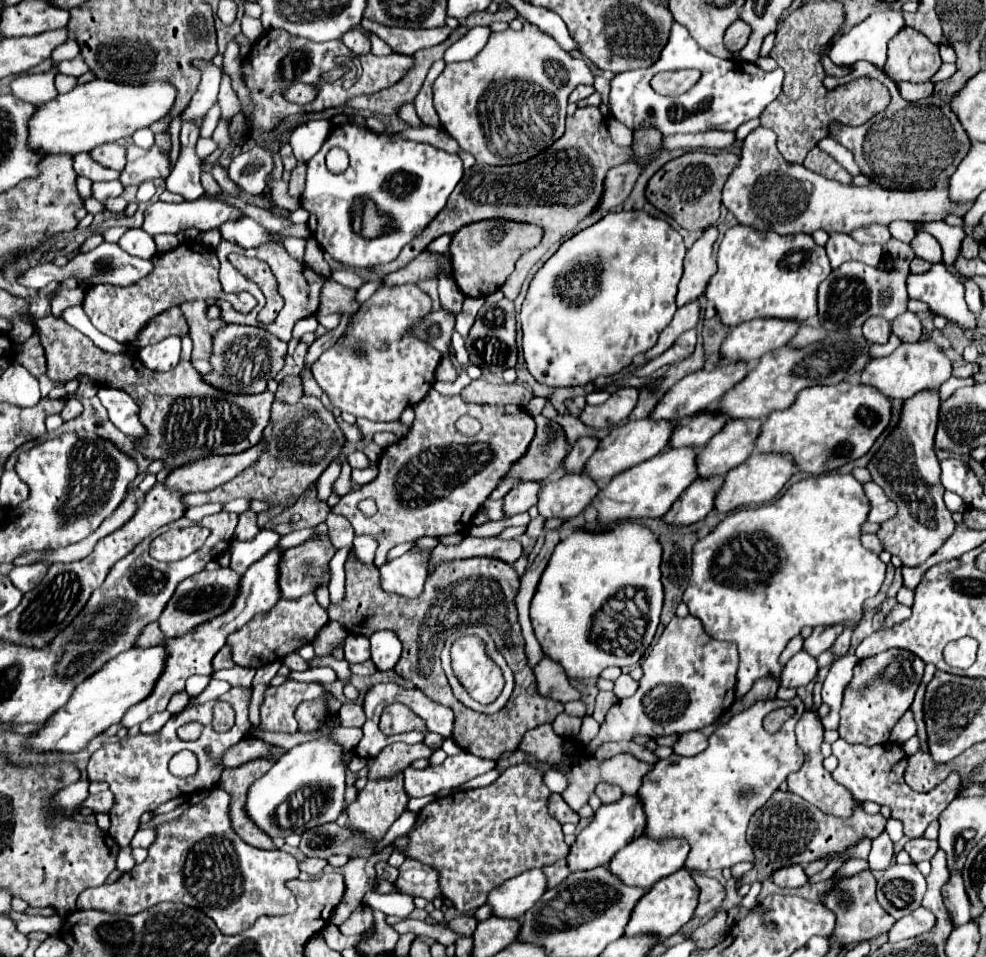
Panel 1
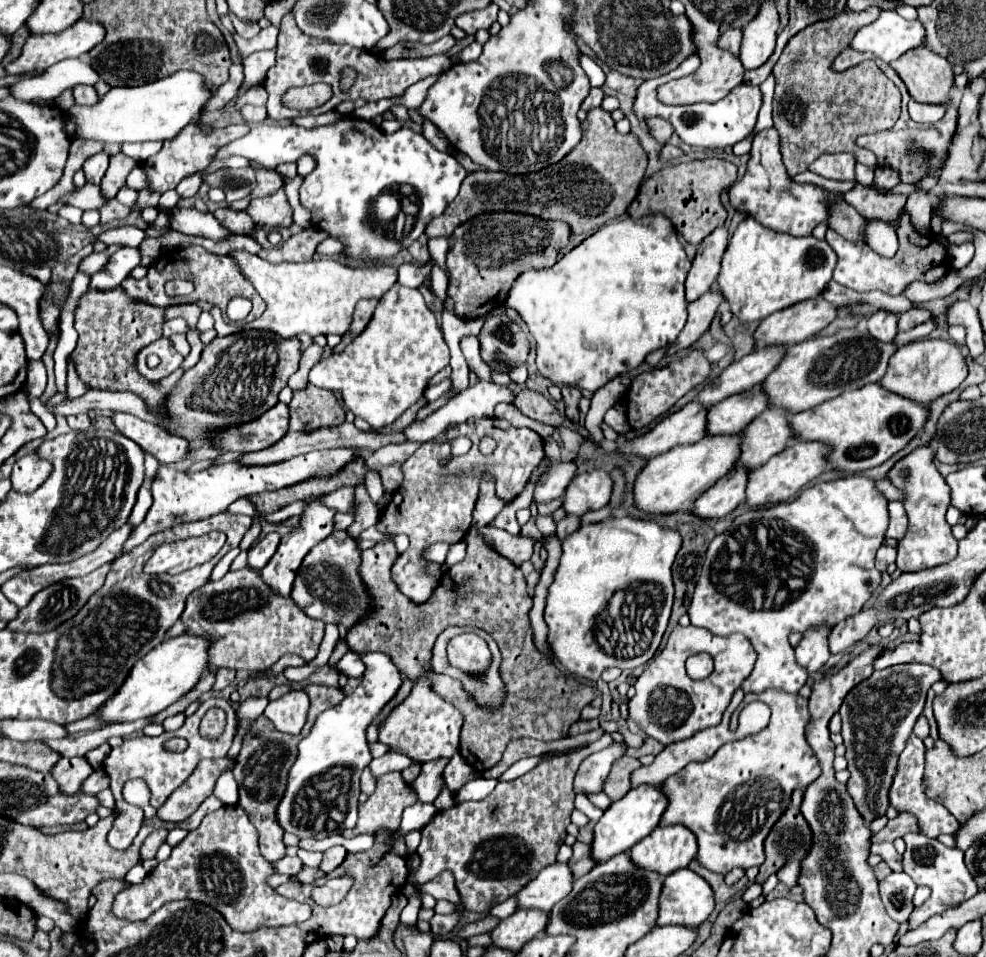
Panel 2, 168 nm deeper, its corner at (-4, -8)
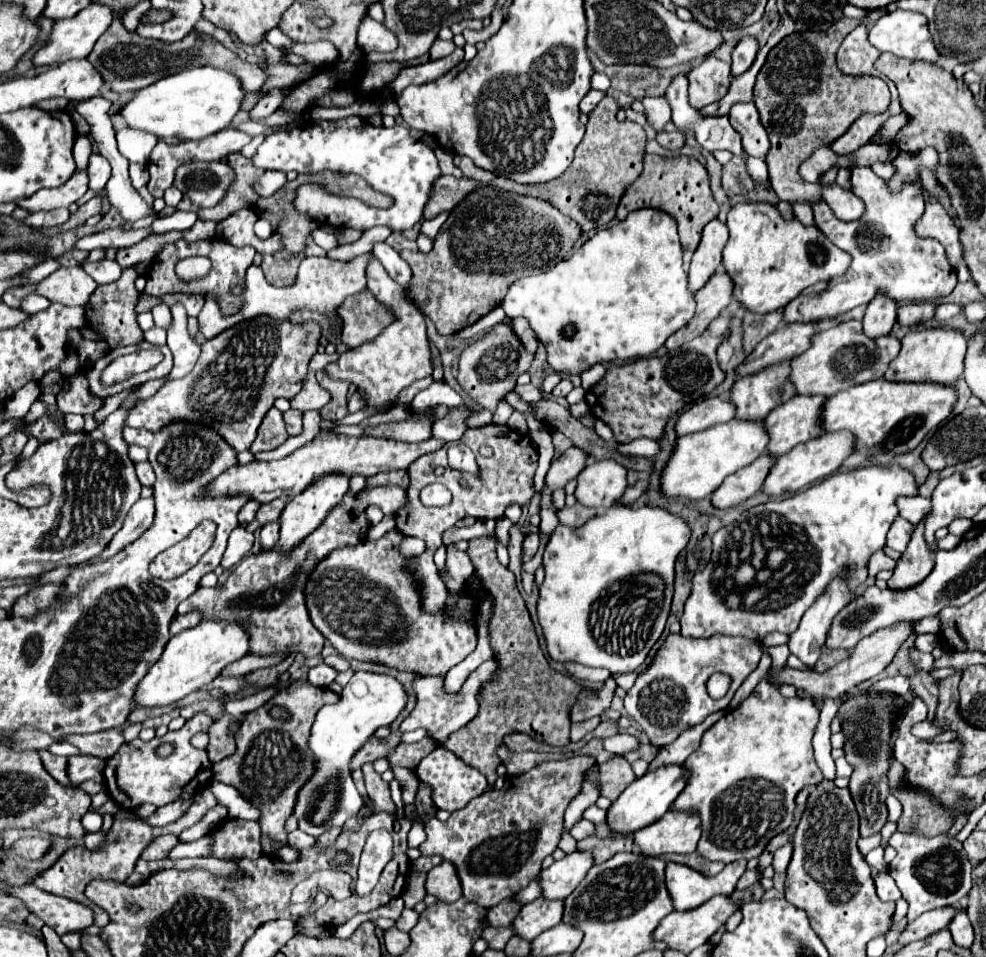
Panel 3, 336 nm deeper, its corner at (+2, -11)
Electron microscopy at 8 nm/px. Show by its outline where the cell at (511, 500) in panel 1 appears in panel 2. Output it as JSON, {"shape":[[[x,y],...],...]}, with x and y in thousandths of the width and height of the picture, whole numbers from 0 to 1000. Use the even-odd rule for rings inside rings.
{"shape":[[[573,479],[567,485],[561,485],[545,504],[543,525],[557,525],[569,518],[575,512],[577,504],[583,499],[583,495],[585,495],[585,485],[579,479]]]}

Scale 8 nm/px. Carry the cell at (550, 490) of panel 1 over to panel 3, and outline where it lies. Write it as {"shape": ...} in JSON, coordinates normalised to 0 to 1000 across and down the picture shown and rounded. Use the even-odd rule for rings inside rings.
{"shape":[[[608,480],[585,496],[583,521],[593,530],[618,532],[636,511],[636,490],[620,480]]]}

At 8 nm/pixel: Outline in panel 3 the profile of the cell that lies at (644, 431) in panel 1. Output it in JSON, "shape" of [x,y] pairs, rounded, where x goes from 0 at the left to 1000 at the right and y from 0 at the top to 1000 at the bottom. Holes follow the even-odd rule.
{"shape":[[[737,413],[719,415],[709,421],[703,421],[689,434],[685,442],[685,452],[691,457],[705,450],[715,450],[723,444],[741,440],[743,434],[745,434],[745,425],[741,423]]]}

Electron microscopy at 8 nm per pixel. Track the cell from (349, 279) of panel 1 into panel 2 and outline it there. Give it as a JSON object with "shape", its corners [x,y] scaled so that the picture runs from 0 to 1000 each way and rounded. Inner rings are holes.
{"shape":[[[236,263],[236,270],[246,270],[246,284],[257,295],[265,311],[269,311],[271,324],[257,336],[230,339],[226,334],[224,324],[216,321],[214,330],[220,351],[230,351],[251,343],[275,345],[287,353],[297,353],[307,347],[315,351],[322,349],[348,351],[358,336],[360,318],[366,311],[386,311],[403,295],[403,280],[399,280],[397,276],[356,280],[336,270],[317,270],[313,274],[303,274],[303,276],[297,274],[273,276],[271,272],[253,263]]]}

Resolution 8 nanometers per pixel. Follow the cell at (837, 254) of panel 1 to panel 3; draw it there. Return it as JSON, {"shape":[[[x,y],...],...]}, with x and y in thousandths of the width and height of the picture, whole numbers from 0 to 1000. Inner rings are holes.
{"shape":[[[883,175],[863,177],[863,191],[865,191],[865,202],[871,204],[879,214],[879,220],[875,223],[873,229],[863,231],[863,233],[851,231],[837,210],[829,210],[825,214],[825,223],[827,223],[829,239],[841,252],[845,252],[845,256],[863,264],[865,275],[863,275],[863,279],[859,281],[857,287],[845,289],[841,294],[841,300],[835,306],[810,308],[810,310],[806,310],[806,315],[796,319],[796,323],[794,323],[794,338],[796,340],[802,340],[802,338],[831,338],[831,335],[837,335],[837,333],[847,333],[847,331],[863,325],[865,321],[869,321],[873,317],[881,317],[889,308],[900,308],[906,315],[948,315],[948,312],[960,310],[967,304],[967,300],[971,298],[971,285],[962,277],[956,256],[950,250],[942,250],[942,248],[938,250],[938,248],[932,248],[928,243],[928,233],[938,223],[936,202],[930,193],[918,195],[914,202],[902,202],[900,195],[898,195],[898,189],[894,185],[889,185],[883,179]]]}

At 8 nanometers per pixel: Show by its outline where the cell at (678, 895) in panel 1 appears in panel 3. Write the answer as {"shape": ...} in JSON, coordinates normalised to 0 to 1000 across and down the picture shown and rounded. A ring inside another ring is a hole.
{"shape":[[[745,900],[735,904],[735,908],[725,916],[713,916],[709,910],[689,904],[676,902],[674,906],[674,925],[678,937],[683,941],[685,952],[701,952],[723,939],[725,935],[739,937],[745,929],[747,918],[756,912],[758,900]]]}

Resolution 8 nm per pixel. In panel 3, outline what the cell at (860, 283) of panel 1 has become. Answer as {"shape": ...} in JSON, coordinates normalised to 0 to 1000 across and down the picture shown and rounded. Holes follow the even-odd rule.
{"shape":[[[849,191],[845,195],[835,195],[835,208],[843,216],[849,229],[853,231],[867,231],[871,225],[877,223],[877,212],[867,202],[855,200]]]}

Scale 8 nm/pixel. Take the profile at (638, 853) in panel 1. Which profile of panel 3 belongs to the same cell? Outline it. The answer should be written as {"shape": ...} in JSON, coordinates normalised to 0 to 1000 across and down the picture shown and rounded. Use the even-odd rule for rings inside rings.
{"shape":[[[676,847],[668,858],[642,870],[644,887],[656,896],[670,896],[676,891],[703,891],[711,875],[711,860],[707,852]]]}

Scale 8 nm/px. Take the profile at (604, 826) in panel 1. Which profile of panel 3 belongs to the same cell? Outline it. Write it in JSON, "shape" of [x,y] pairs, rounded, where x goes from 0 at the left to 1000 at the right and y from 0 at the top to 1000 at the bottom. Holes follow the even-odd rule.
{"shape":[[[678,799],[678,801],[672,801],[672,804],[658,806],[652,812],[644,814],[628,831],[628,835],[622,837],[620,843],[616,845],[616,862],[618,862],[618,868],[622,873],[634,875],[634,873],[640,873],[640,870],[644,870],[644,868],[660,862],[660,860],[664,860],[666,856],[670,856],[681,845],[681,839],[687,835],[687,831],[693,827],[697,812],[699,812],[699,808],[693,801]]]}

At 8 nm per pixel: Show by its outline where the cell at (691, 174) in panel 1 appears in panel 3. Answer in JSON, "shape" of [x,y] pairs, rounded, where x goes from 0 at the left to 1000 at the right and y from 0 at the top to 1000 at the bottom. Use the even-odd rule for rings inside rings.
{"shape":[[[654,162],[654,175],[648,187],[636,197],[628,212],[628,229],[634,229],[640,220],[660,216],[660,218],[670,218],[678,223],[687,231],[689,239],[689,250],[693,260],[705,262],[709,252],[711,252],[711,241],[713,237],[727,227],[729,216],[723,208],[721,195],[719,195],[719,181],[717,177],[705,166],[705,164],[685,164],[685,166],[670,166],[666,162]]]}

